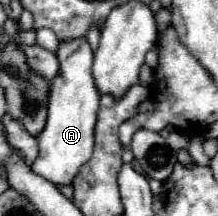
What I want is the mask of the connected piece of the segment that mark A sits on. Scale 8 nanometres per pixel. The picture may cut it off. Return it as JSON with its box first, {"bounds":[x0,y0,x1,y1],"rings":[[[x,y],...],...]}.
{"bounds":[31,39,101,185],"rings":[[[87,39],[63,41],[59,45],[57,59],[61,69],[59,69],[59,75],[51,81],[49,117],[47,117],[45,129],[37,137],[39,155],[31,165],[31,169],[43,179],[51,181],[53,185],[71,185],[73,179],[79,175],[81,167],[91,159],[93,143],[95,143],[93,129],[95,129],[101,97],[91,77],[93,51]]]}

